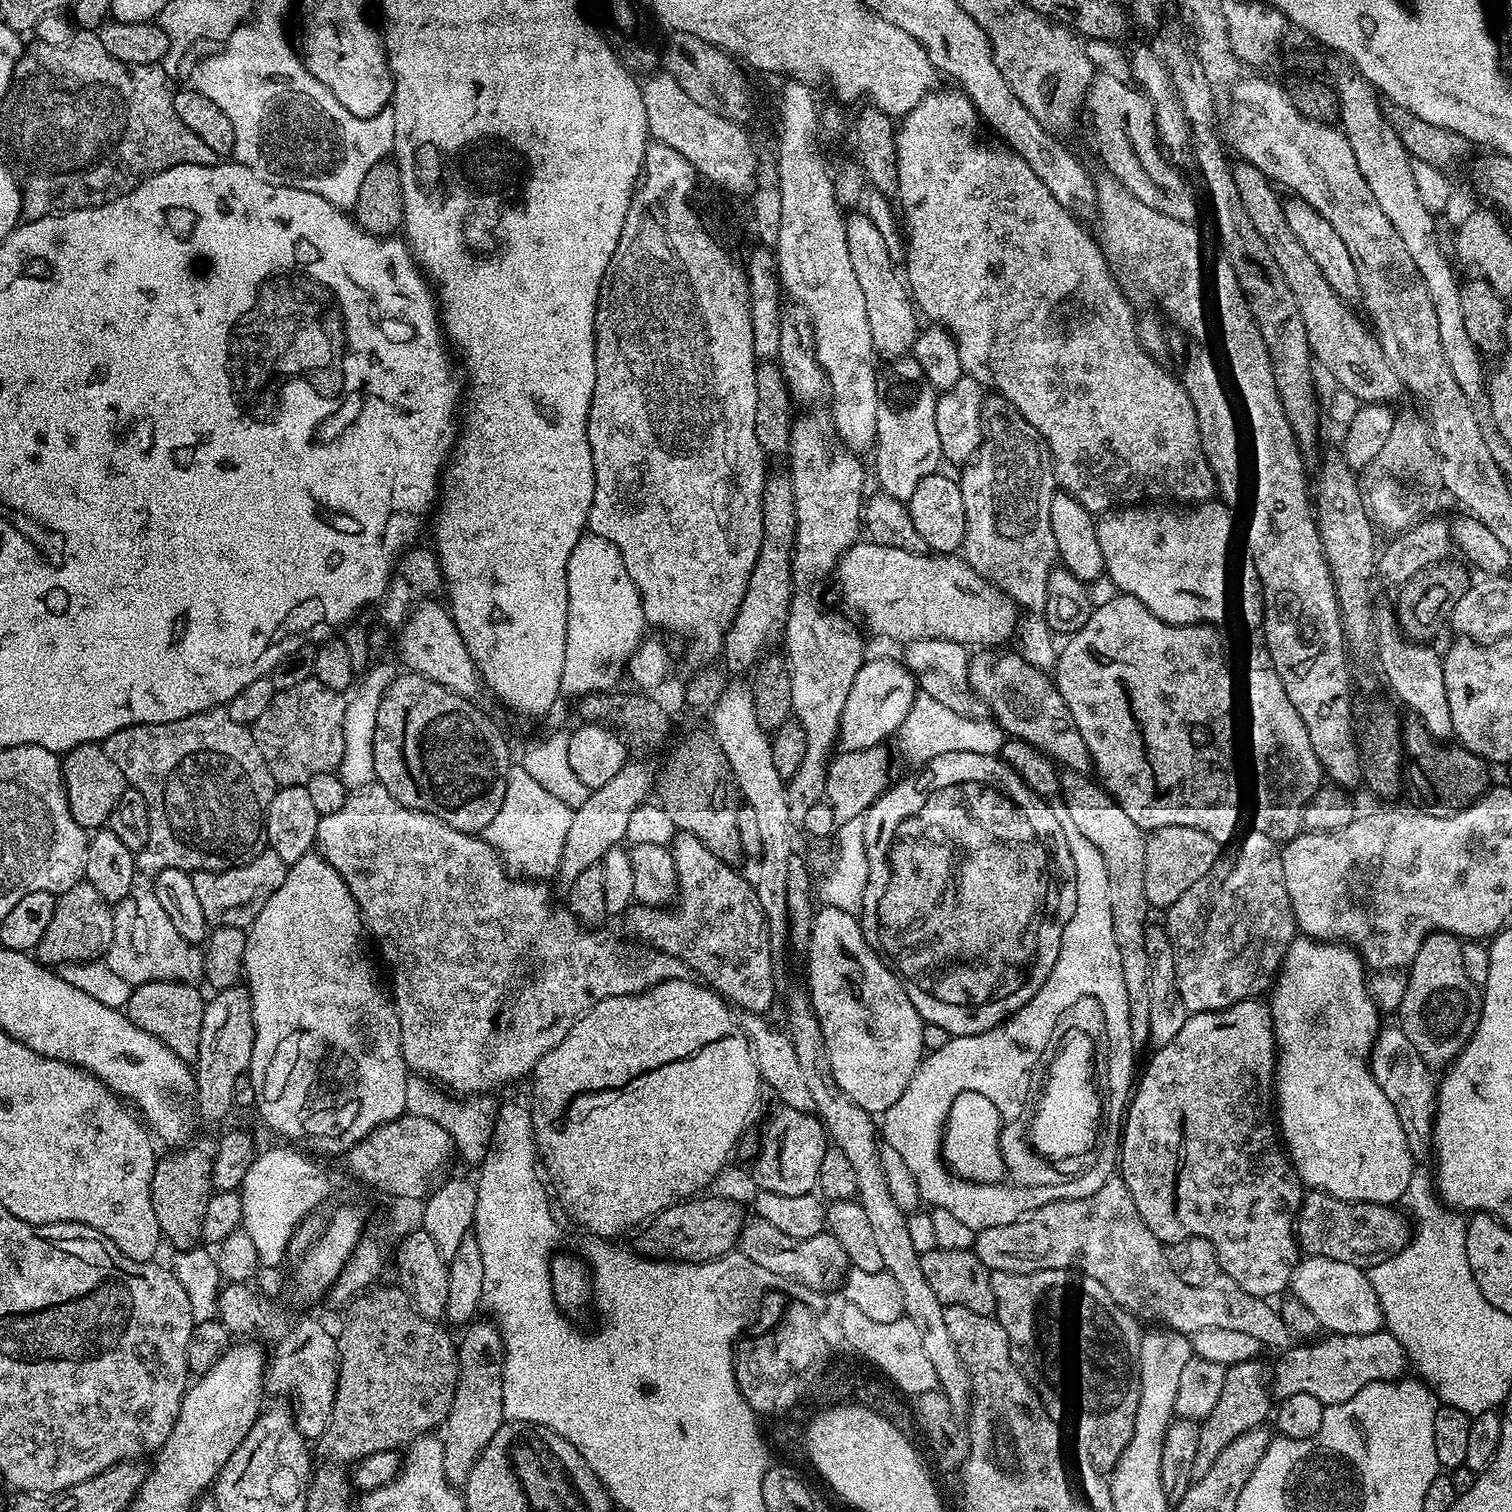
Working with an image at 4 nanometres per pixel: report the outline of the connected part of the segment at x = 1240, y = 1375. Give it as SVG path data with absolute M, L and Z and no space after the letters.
M1255 1359L1233 1364L1228 1368L1228 1378L1222 1390L1222 1398L1218 1400L1218 1406L1214 1406L1212 1415L1203 1421L1200 1429L1198 1458L1192 1467L1192 1475L1196 1480L1206 1478L1210 1466L1214 1466L1214 1462L1226 1450L1226 1446L1230 1446L1236 1438L1246 1434L1251 1428L1261 1427L1267 1416L1269 1419L1274 1403L1272 1404L1269 1381L1268 1384L1264 1381L1264 1368L1260 1363L1259 1359Z

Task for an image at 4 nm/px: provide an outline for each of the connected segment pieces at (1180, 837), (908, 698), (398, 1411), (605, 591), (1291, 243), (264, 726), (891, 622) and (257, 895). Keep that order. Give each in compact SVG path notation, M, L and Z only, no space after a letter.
M1164 822L1152 829L1144 841L1145 902L1152 908L1166 910L1215 866L1222 855L1222 848L1202 830L1177 822Z
M865 659L854 678L854 686L850 686L850 698L846 698L846 706L842 710L839 747L850 752L875 744L884 744L888 735L892 736L900 729L916 691L916 681L897 659L896 661Z
M393 1286L393 1288L380 1287L373 1287L371 1290L355 1297L354 1303L347 1309L347 1311L349 1310L348 1321L345 1322L344 1329L338 1332L336 1348L340 1351L340 1369L338 1370L336 1401L334 1402L334 1410L330 1414L330 1422L326 1426L322 1437L325 1454L336 1464L352 1464L355 1460L363 1462L376 1452L400 1450L411 1444L413 1440L417 1440L419 1436L435 1433L443 1425L444 1421L448 1419L450 1406L454 1402L454 1390L458 1382L458 1374L460 1373L460 1367L456 1361L457 1345L454 1343L454 1340L451 1340L439 1328L441 1325L437 1321L428 1320L422 1314L418 1314L418 1310L412 1305L410 1298L406 1295L403 1288L399 1286Z
M581 536L568 563L566 662L560 692L581 698L615 689L620 672L622 676L622 669L642 643L644 628L644 604L630 574L626 574L620 548L601 536Z
M1247 162L1233 163L1232 170L1239 197L1255 229L1265 240L1278 269L1282 270L1290 290L1296 295L1298 307L1302 310L1302 322L1306 322L1308 345L1312 348L1313 357L1332 371L1333 378L1340 383L1343 391L1354 393L1357 400L1363 403L1388 404L1398 399L1402 385L1379 339L1368 333L1359 318L1348 309L1351 307L1326 282L1322 270L1318 270L1318 262L1306 254L1302 242L1298 242L1294 230L1290 230L1290 222L1286 222L1282 196L1275 192L1273 181L1258 170L1258 166Z
M307 680L276 697L266 706L262 718L250 725L250 731L266 766L281 788L307 785L323 772L335 773L342 762L344 739L342 722L346 700L341 693Z
M857 542L848 549L840 558L840 563L834 573L835 579L840 579L840 592L844 595L844 600L864 619L864 624L876 636L885 636L888 640L900 640L907 642L909 640L925 640L926 638L938 638L939 640L949 640L955 644L971 646L971 644L980 644L976 646L994 646L990 644L1000 644L1003 640L1013 639L1014 633L1018 628L1018 616L1016 612L1018 606L1013 602L1002 589L996 588L989 580L984 580L976 573L967 560L956 554L921 554L911 552L910 550L898 550L890 546L873 544L871 542Z
M265 850L255 856L248 864L237 868L226 868L223 872L193 872L194 891L202 905L202 914L212 928L234 926L247 929L258 918L262 906L270 902L274 890L286 882L289 865L278 858L271 850Z

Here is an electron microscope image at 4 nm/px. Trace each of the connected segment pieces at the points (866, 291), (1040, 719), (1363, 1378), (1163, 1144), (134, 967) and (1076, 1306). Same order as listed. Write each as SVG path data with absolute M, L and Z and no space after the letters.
M864 210L847 213L844 216L844 229L850 266L854 270L854 278L858 278L858 290L862 290L871 347L875 351L877 348L884 358L907 353L916 339L918 316L897 269L896 272L892 269L894 256L888 252L882 234Z
M990 650L977 652L980 653L971 655L966 679L973 695L986 704L995 724L1005 735L1026 741L1055 763L1080 774L1080 760L1090 760L1089 751L1069 718L1068 708L1053 690L1049 677L1047 680L1041 669L1026 663L1017 653L998 657Z
M1387 1330L1361 1336L1332 1334L1327 1338L1329 1340L1322 1344L1312 1344L1309 1348L1293 1347L1288 1350L1293 1352L1283 1353L1285 1356L1276 1372L1276 1384L1274 1380L1277 1397L1314 1394L1314 1398L1318 1398L1326 1406L1341 1404L1354 1398L1354 1394L1358 1394L1358 1390L1362 1390L1362 1386L1370 1382L1399 1381L1407 1373L1404 1371L1410 1368L1408 1353L1400 1345L1398 1338Z
M1249 998L1247 1000L1239 1000L1239 1002L1232 1005L1231 1008L1223 1008L1217 1012L1193 1012L1189 1015L1187 1022L1182 1026L1182 1030L1178 1030L1178 1035L1174 1038L1174 1042L1161 1044L1155 1049L1156 1053L1153 1054L1152 1061L1149 1062L1148 1069L1144 1072L1144 1077L1142 1077L1141 1080L1139 1077L1138 1083L1134 1088L1134 1095L1131 1097L1130 1103L1126 1108L1126 1119L1122 1124L1122 1143L1118 1153L1118 1168L1122 1173L1122 1178L1126 1182L1126 1186L1130 1190L1130 1194L1134 1198L1134 1204L1138 1206L1138 1212L1142 1214L1142 1218L1146 1223L1152 1227L1152 1233L1156 1235L1158 1239L1164 1241L1165 1245L1171 1246L1177 1244L1179 1240L1189 1240L1192 1236L1206 1238L1216 1247L1216 1253L1220 1256L1220 1266L1223 1275L1225 1277L1229 1276L1229 1278L1232 1279L1229 1281L1231 1281L1235 1287L1246 1290L1246 1294L1250 1294L1251 1296L1273 1298L1272 1296L1276 1295L1276 1297L1279 1297L1281 1295L1279 1292L1282 1291L1283 1288L1287 1289L1289 1285L1291 1285L1292 1276L1296 1273L1296 1267L1302 1260L1302 1248L1298 1243L1298 1232L1296 1227L1301 1205L1304 1203L1306 1188L1297 1175L1291 1159L1282 1143L1281 1137L1278 1135L1278 1124L1274 1119L1274 1085L1276 1083L1276 1058L1278 1049L1276 1046L1276 1030L1272 1026L1272 1010L1265 1001L1264 1004L1262 1001L1263 999L1260 998Z
M133 887L126 898L115 901L112 913L112 941L106 953L107 966L131 986L162 982L163 980L183 980L196 982L204 974L204 958L197 945L186 942L178 930L174 930L174 922L170 922L170 914L162 910L162 905L151 890L151 887Z
M1059 1268L1058 1270L1042 1270L1041 1272L1031 1272L1030 1274L1018 1274L1017 1272L992 1272L992 1289L996 1299L996 1311L994 1313L999 1320L1002 1330L1006 1330L1006 1338L1010 1346L1012 1363L1020 1372L1020 1375L1028 1379L1032 1389L1036 1391L1044 1409L1048 1411L1048 1416L1061 1426L1069 1424L1072 1432L1076 1435L1079 1447L1090 1454L1090 1458L1101 1470L1112 1470L1123 1456L1123 1452L1130 1446L1131 1436L1134 1434L1135 1420L1124 1420L1128 1414L1134 1410L1134 1406L1139 1406L1136 1396L1139 1394L1137 1387L1141 1384L1140 1379L1140 1345L1142 1330L1140 1330L1137 1317L1133 1316L1128 1309L1117 1304L1116 1299L1104 1289L1104 1284L1094 1278L1084 1275L1083 1272Z

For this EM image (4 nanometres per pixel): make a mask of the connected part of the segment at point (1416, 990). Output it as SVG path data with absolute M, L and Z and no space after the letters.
M1432 932L1426 937L1411 962L1412 978L1410 976L1407 979L1408 989L1402 1006L1398 1009L1399 1015L1404 1015L1404 1021L1402 1021L1404 1033L1408 1035L1421 1058L1433 1070L1439 1070L1443 1064L1451 1065L1468 1045L1469 1038L1475 1034L1476 1026L1480 1023L1482 988L1481 985L1470 982L1470 974L1466 972L1466 962L1462 960L1463 949L1461 937L1453 936L1450 932Z

